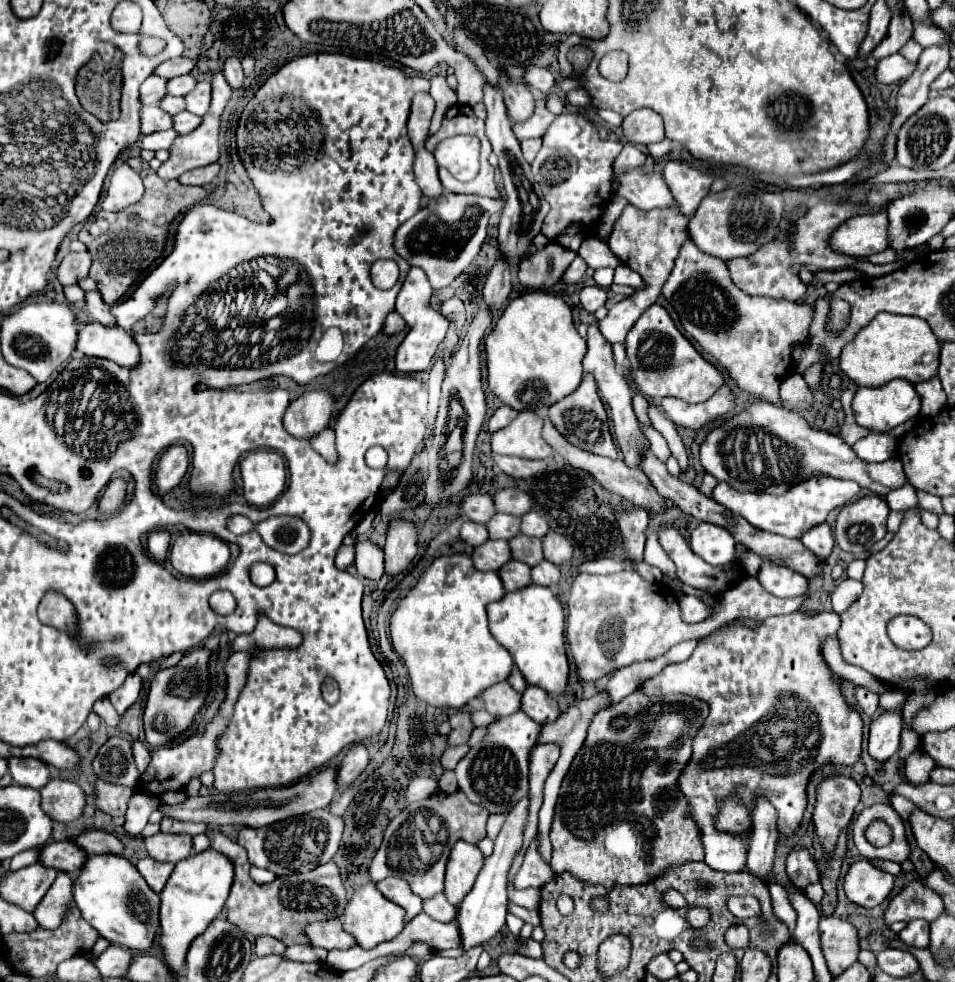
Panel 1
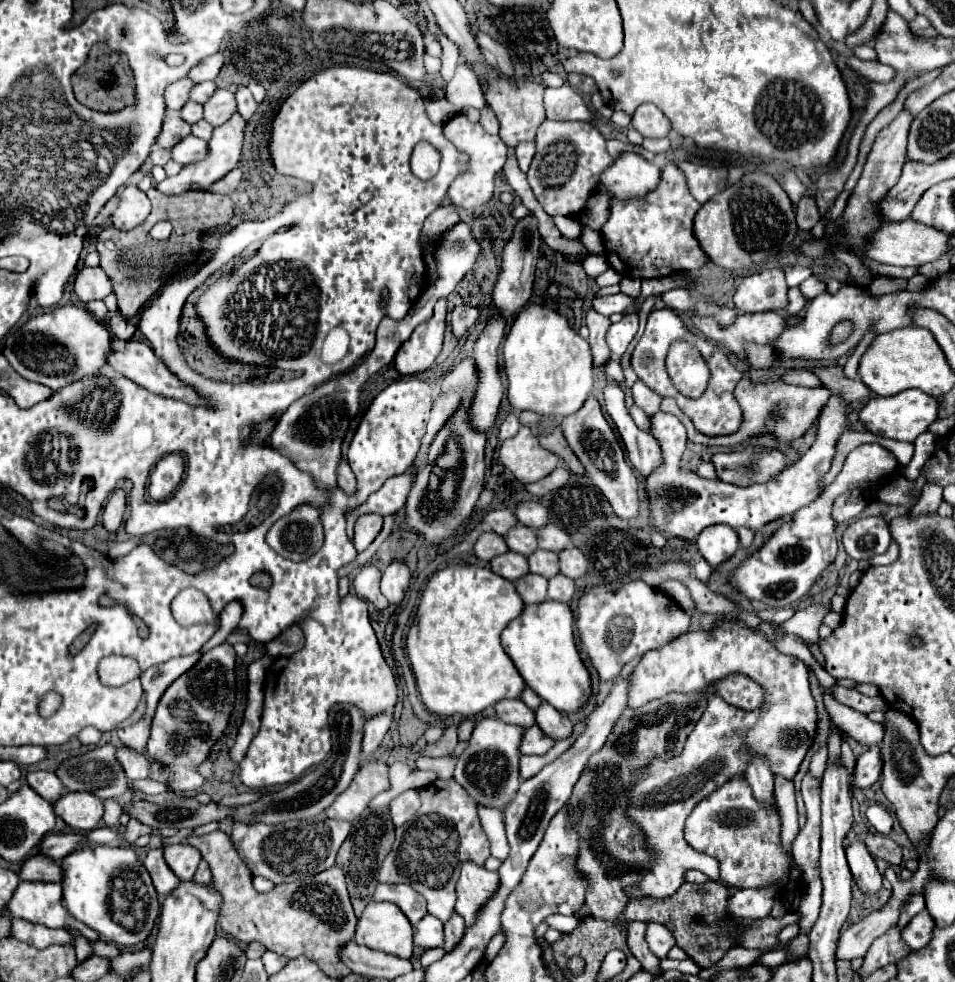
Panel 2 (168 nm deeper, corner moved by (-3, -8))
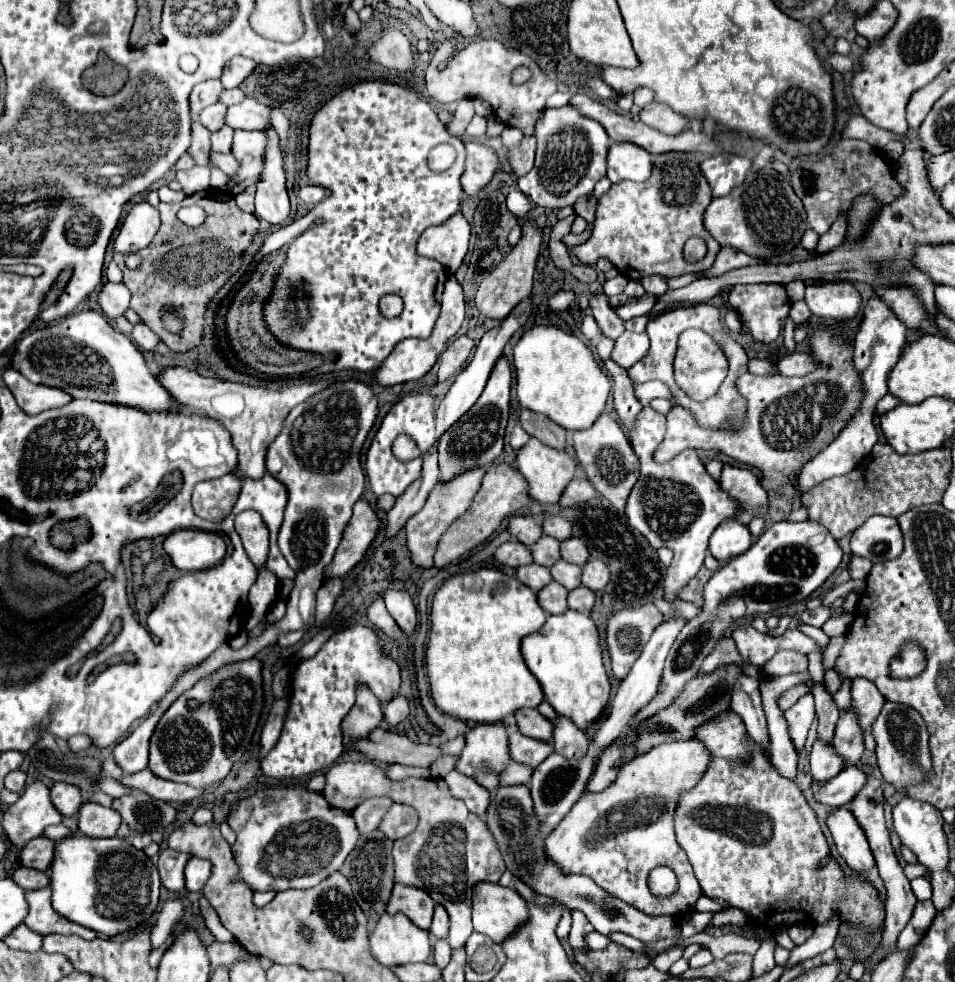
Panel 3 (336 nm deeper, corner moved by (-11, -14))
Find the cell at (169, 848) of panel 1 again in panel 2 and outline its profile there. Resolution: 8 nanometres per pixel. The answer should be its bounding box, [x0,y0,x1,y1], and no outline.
[164,844,200,880]

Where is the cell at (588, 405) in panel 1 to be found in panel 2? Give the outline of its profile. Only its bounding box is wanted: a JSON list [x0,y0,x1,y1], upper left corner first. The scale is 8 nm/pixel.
[562,396,640,518]

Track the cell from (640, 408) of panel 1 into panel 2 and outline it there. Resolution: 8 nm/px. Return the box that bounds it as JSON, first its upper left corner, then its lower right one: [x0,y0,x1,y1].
[604,358,624,386]

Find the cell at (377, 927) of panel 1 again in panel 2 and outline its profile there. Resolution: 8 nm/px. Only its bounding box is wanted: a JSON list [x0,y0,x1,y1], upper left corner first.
[356,902,412,958]

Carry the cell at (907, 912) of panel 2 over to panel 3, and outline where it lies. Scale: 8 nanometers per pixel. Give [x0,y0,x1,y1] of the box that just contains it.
[910,878,932,900]

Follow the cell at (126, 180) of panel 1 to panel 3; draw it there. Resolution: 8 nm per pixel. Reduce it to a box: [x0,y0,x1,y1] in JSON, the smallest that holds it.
[114,202,160,254]

